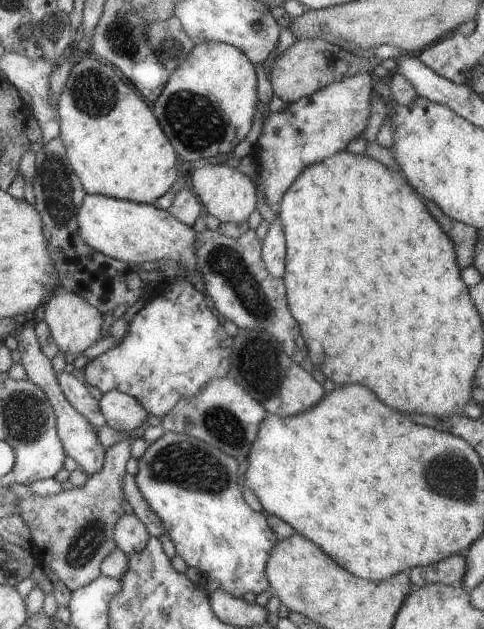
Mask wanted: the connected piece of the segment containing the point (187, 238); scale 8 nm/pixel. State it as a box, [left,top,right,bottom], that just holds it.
[76,193,198,282]

